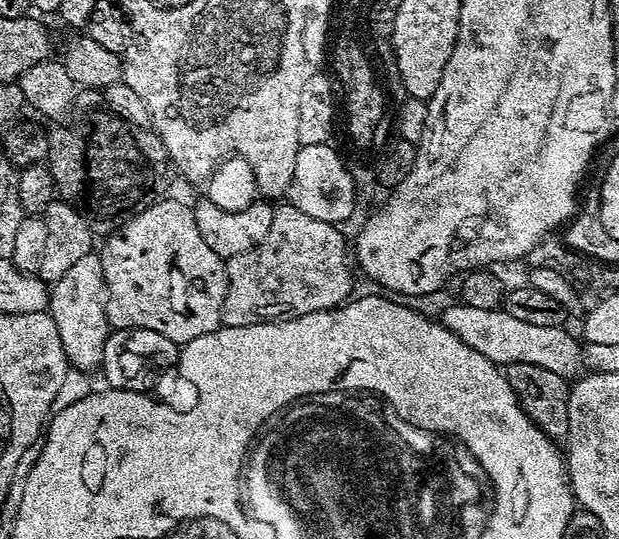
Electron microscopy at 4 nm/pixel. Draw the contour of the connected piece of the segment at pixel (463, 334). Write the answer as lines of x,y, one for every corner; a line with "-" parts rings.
462,301
456,302
456,307
445,308
441,322
461,341
465,341
469,349
477,349
481,357
489,357
489,361
496,365
541,365
541,369
549,369
568,381
574,380
585,367
580,340
575,340
563,325
529,325
529,321
509,317
509,313
502,309
473,309

